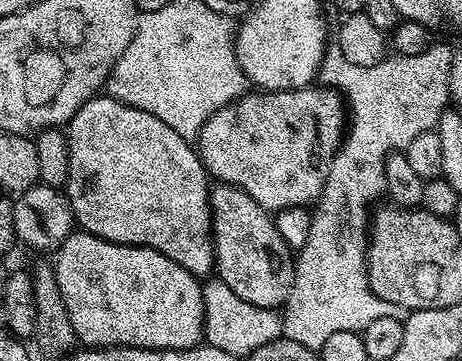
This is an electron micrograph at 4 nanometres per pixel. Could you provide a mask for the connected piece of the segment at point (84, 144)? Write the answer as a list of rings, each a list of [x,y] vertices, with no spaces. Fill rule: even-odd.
[[[100,93],[85,101],[66,124],[69,141],[69,177],[65,194],[80,228],[105,241],[130,247],[148,247],[177,261],[181,269],[196,277],[215,271],[215,242],[211,240],[211,187],[207,170],[199,160],[198,150],[183,139],[165,121],[153,113],[127,107],[121,101]]]

